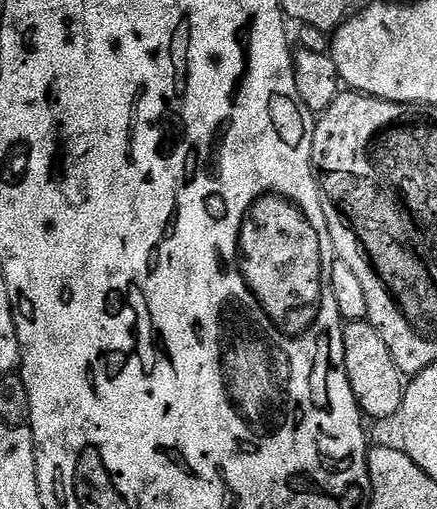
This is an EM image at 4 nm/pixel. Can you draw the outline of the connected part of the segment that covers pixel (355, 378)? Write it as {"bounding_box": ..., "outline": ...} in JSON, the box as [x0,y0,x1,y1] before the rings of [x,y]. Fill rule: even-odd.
{"bounding_box":[343,320,405,419],"outline":[[[366,320],[346,323],[343,327],[343,343],[345,372],[349,376],[349,384],[353,388],[353,396],[360,410],[368,419],[394,419],[403,403],[405,378],[400,374],[397,364],[393,364],[393,356],[389,356],[389,348],[385,348],[385,340],[377,336],[377,328],[373,328]]]}

